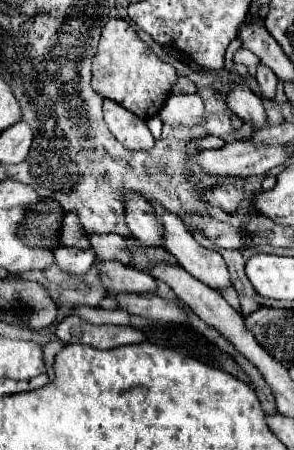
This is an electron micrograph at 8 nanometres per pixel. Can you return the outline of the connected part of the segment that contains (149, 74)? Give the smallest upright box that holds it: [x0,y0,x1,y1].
[93,18,177,120]

